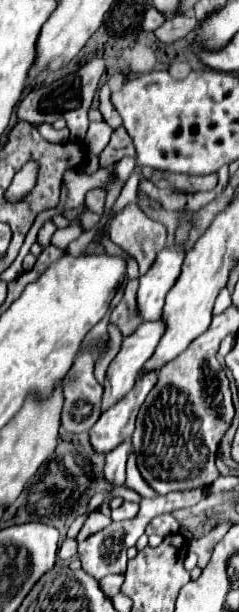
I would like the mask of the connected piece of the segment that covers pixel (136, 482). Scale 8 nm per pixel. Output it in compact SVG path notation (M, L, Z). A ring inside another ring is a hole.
M130 452L128 456L128 478L126 478L126 486L136 490L140 496L146 496L146 498L156 498L158 494L150 488L150 484L146 484L146 480L142 478L142 474L138 472L138 466L136 466L136 454Z

